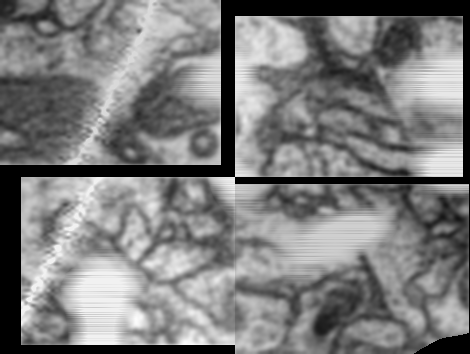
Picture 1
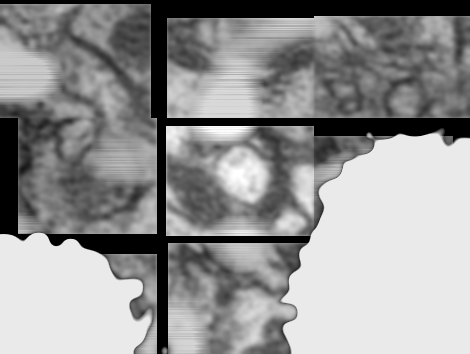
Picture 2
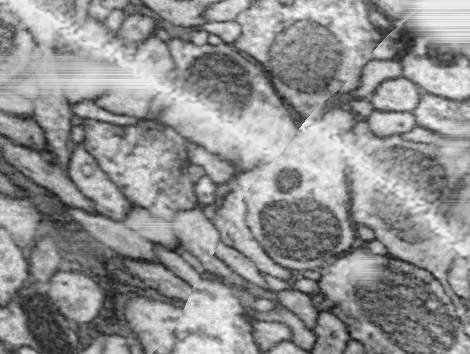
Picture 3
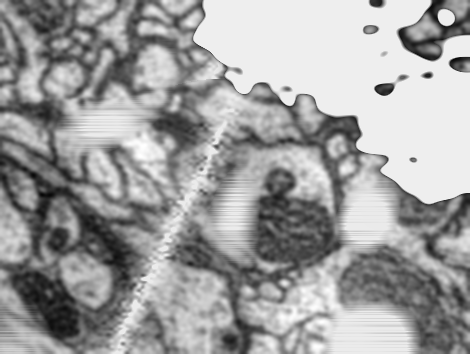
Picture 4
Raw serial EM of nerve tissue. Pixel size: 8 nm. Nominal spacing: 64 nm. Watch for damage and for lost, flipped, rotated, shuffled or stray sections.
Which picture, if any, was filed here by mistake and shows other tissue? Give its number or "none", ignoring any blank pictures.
none

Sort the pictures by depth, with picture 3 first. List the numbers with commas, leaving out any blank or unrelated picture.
3, 4, 2, 1

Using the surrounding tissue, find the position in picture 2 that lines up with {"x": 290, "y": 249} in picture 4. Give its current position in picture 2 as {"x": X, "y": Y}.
{"x": 289, "y": 53}

